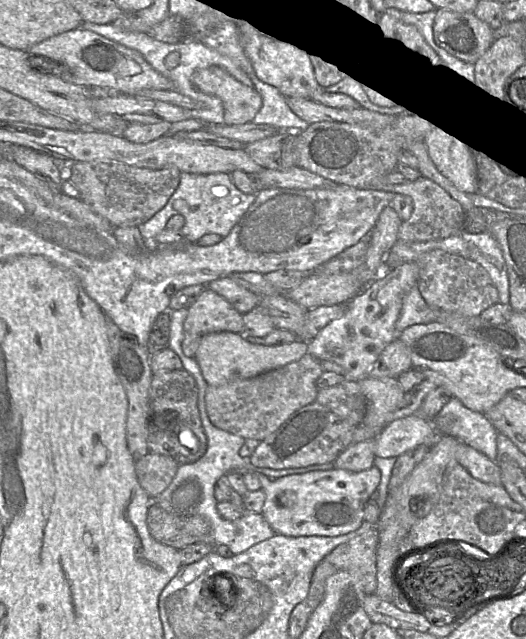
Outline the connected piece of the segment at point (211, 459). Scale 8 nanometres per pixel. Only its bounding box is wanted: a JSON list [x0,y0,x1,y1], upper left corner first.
[153,308,334,539]

